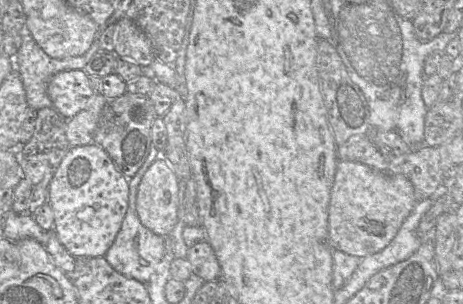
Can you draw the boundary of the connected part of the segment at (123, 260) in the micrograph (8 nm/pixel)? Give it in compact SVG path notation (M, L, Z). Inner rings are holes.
M151 141L151 148L145 162L138 172L129 180L127 212L114 243L104 256L108 263L117 272L128 278L133 278L141 283L146 283L150 279L165 254L165 237L157 235L146 228L141 223L136 209L136 198L139 184L145 172L157 159L156 157L158 155L158 151L159 150L152 145Z

